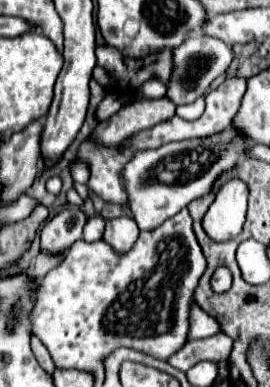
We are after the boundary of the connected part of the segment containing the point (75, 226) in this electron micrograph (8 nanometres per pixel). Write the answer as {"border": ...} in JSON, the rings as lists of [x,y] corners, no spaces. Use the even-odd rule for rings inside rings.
{"border":[[[68,206],[58,216],[50,218],[40,230],[40,250],[46,254],[62,254],[82,238],[86,216],[80,208]]]}

